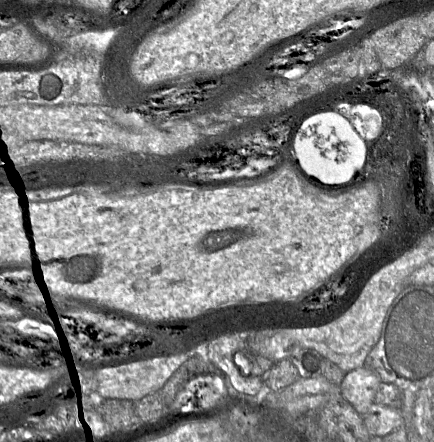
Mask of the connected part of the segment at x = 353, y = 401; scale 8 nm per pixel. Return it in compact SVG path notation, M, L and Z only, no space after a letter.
M362 366L346 373L339 387L342 396L362 415L375 403L375 394L381 383L374 371Z

